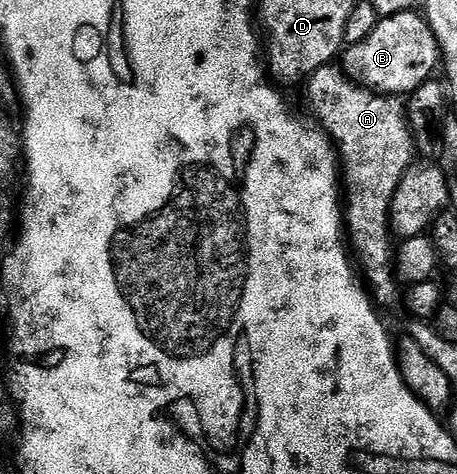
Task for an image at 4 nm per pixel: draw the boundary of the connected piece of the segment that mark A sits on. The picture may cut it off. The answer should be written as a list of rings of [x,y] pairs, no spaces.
[[[336,64],[318,68],[318,72],[314,72],[306,80],[307,86],[308,106],[313,114],[311,117],[331,138],[338,155],[338,166],[342,171],[342,213],[355,265],[362,271],[363,281],[366,283],[368,293],[372,296],[373,303],[380,308],[396,306],[402,302],[402,294],[400,298],[402,286],[396,277],[394,265],[394,235],[390,221],[392,201],[394,192],[398,192],[398,184],[402,176],[414,162],[412,125],[408,123],[405,103],[399,97],[377,94],[367,86],[361,86],[360,83],[352,81]]]

